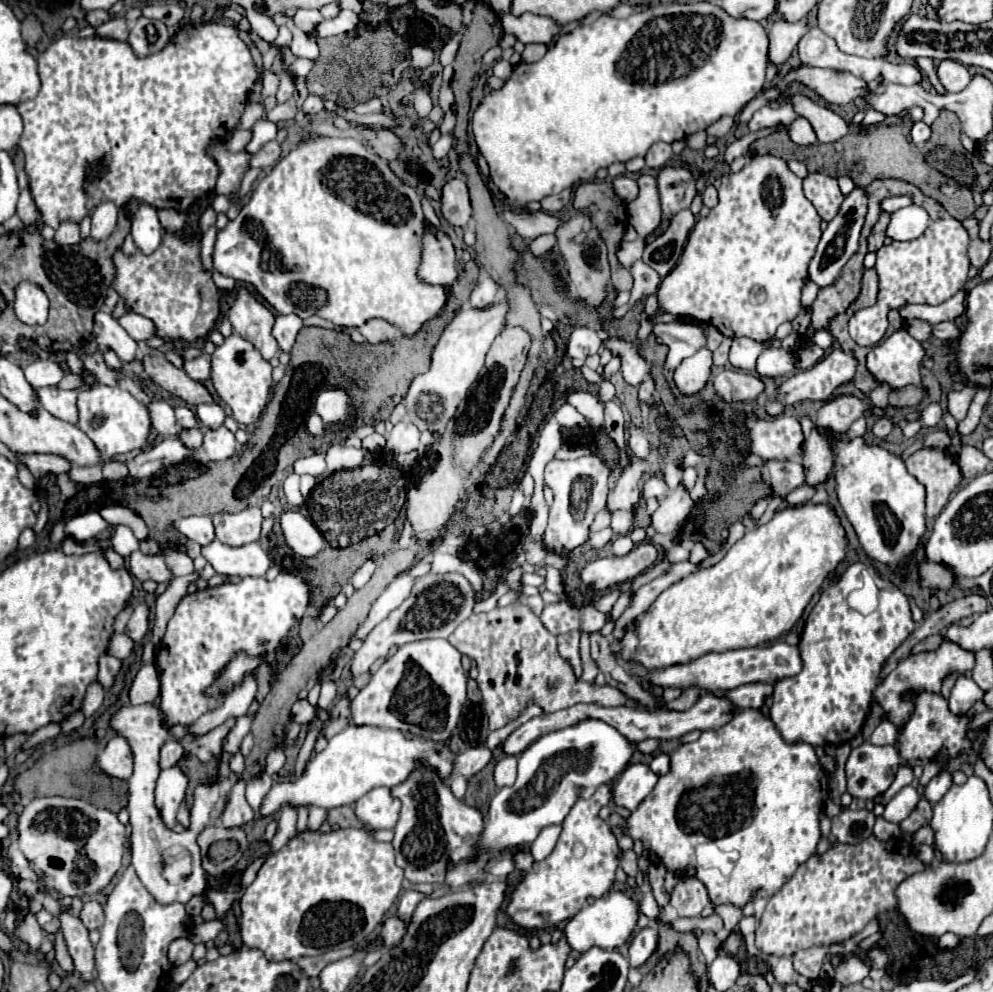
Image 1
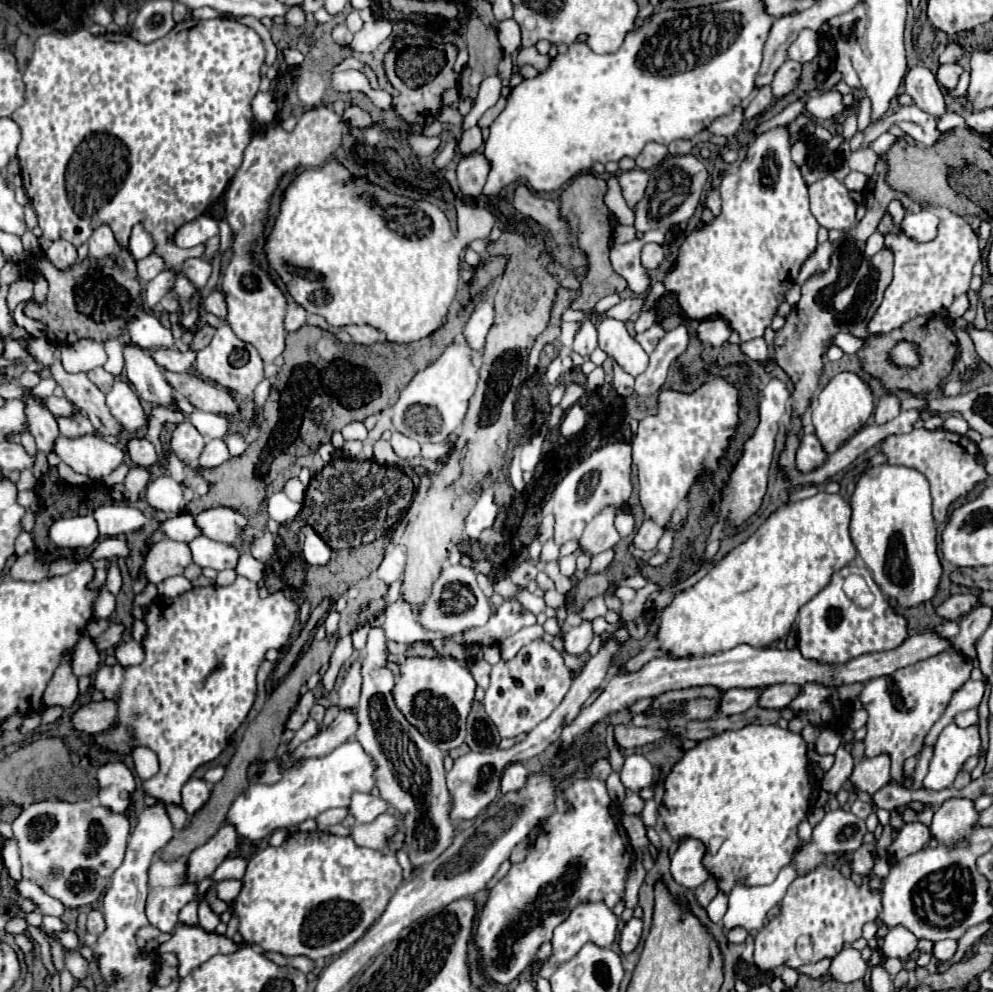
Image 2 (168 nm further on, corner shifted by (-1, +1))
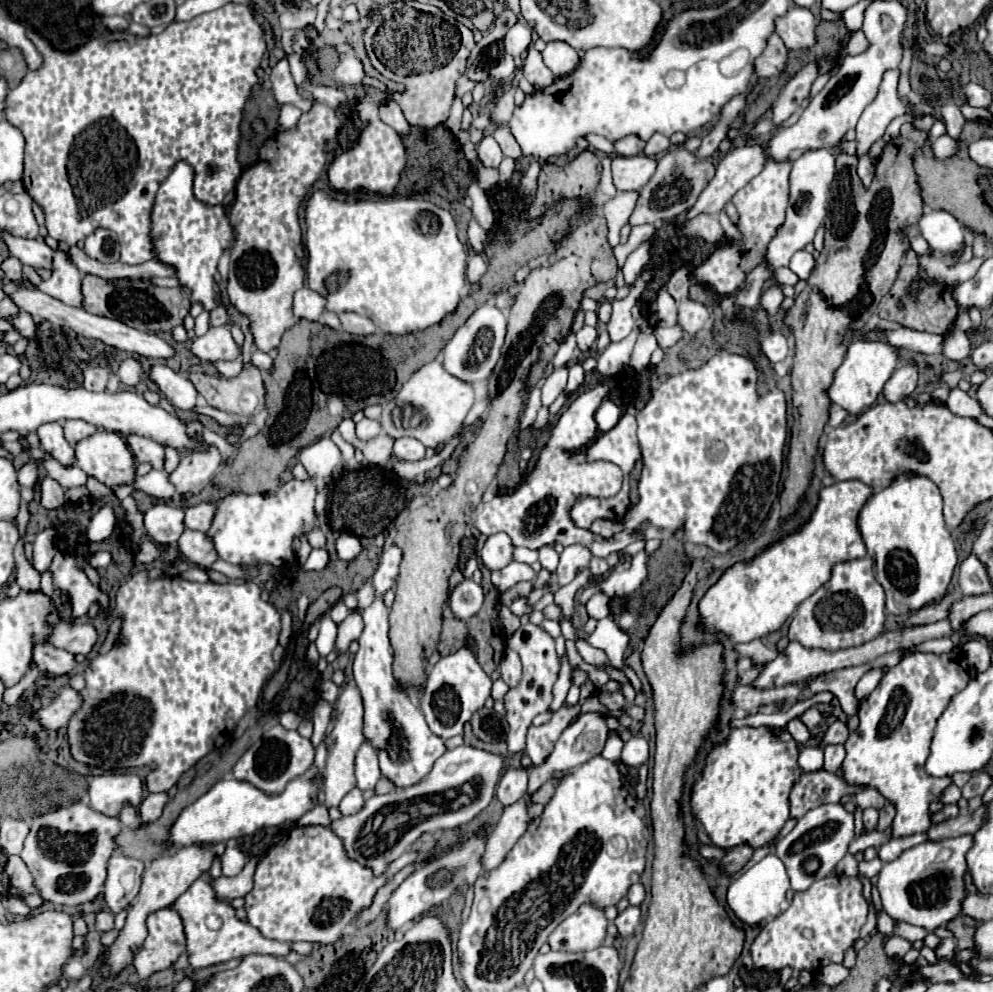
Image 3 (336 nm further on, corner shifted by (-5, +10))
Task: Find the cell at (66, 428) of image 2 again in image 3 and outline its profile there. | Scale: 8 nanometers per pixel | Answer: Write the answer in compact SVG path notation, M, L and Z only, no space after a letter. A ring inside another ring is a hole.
M67 420L63 424L63 430L65 430L65 438L69 444L77 444L79 440L91 436L97 432L97 428L89 422L81 422L81 420Z

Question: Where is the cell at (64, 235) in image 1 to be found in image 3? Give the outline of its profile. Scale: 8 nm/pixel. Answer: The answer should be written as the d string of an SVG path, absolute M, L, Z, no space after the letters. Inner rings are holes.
M59 246L53 250L53 276L49 280L43 280L37 288L61 300L63 304L81 306L81 278L83 274L71 262L67 250Z

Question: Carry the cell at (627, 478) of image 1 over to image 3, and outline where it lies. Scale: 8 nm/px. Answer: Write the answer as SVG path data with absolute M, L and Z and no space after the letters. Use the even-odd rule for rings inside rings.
M571 544L571 546L563 548L561 560L559 560L559 566L557 566L559 584L565 586L565 584L573 582L577 570L587 568L589 560L591 560L591 552L583 544Z

